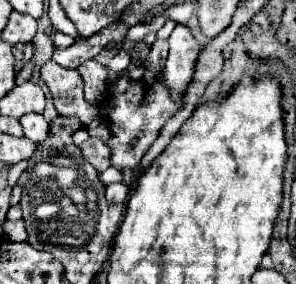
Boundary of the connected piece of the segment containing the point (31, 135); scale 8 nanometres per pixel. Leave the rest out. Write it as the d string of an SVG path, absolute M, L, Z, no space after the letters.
M33 113L33 115L25 115L19 119L23 125L23 133L27 139L39 143L41 139L45 139L45 135L49 133L49 123L43 119L43 115Z

